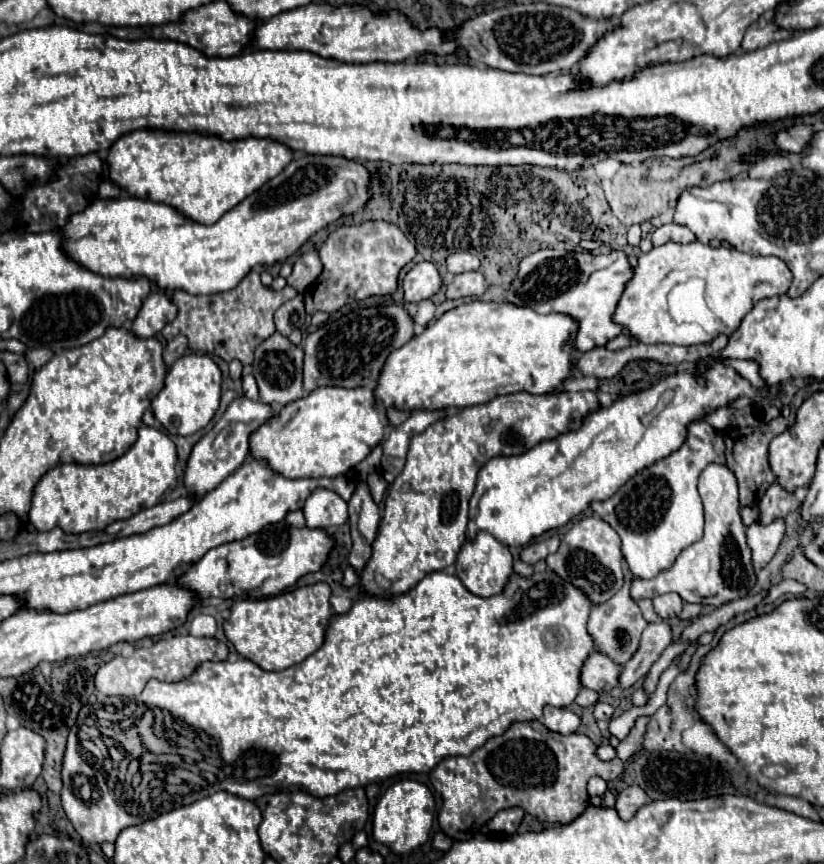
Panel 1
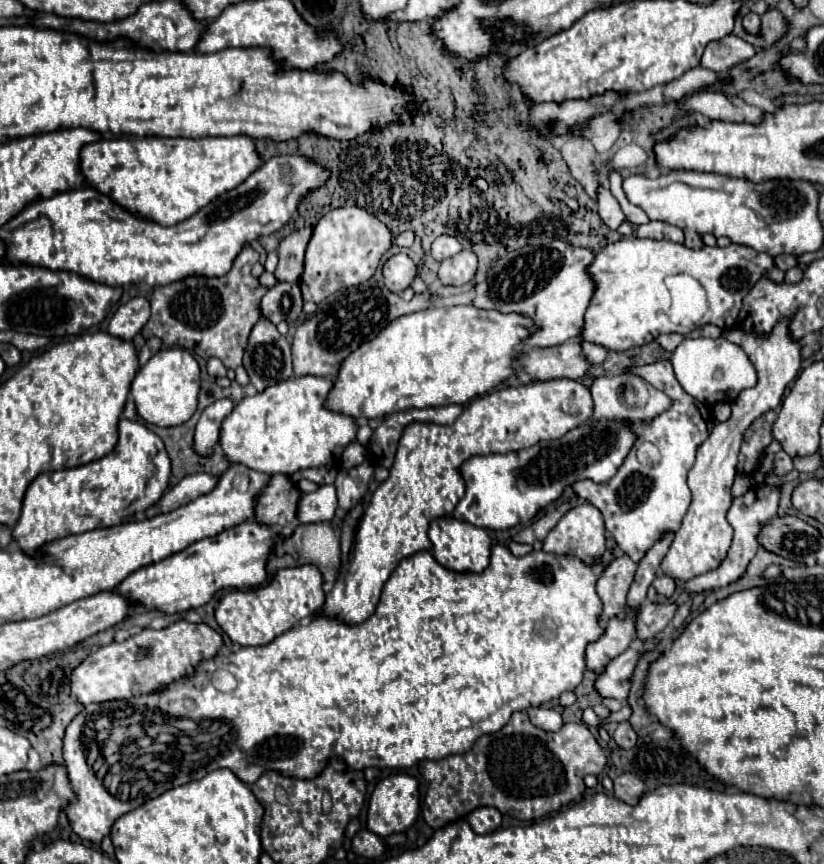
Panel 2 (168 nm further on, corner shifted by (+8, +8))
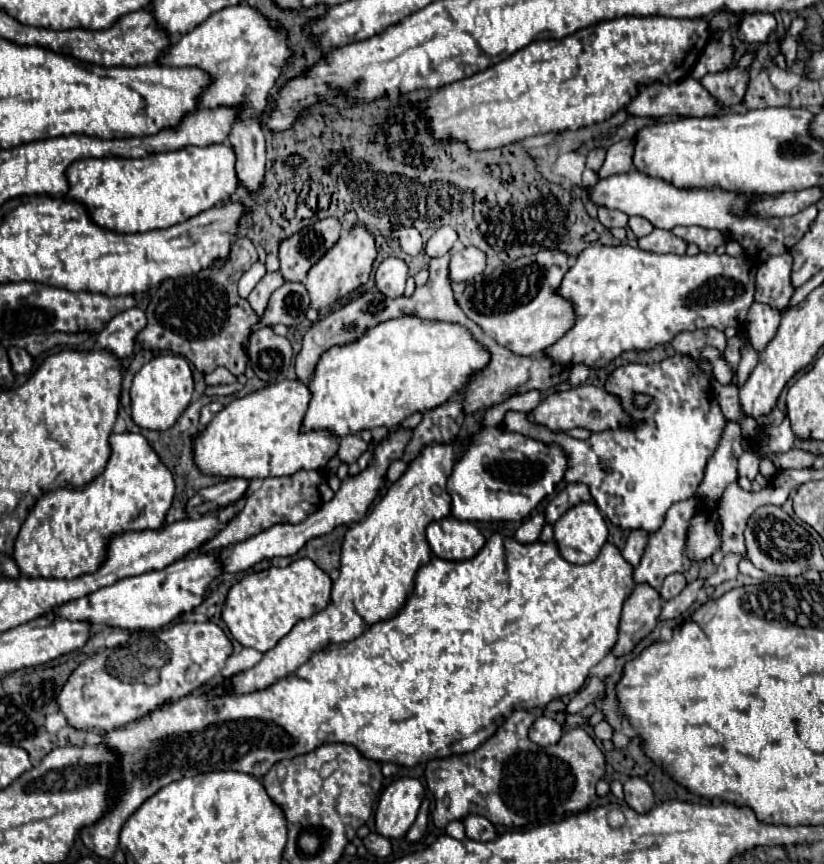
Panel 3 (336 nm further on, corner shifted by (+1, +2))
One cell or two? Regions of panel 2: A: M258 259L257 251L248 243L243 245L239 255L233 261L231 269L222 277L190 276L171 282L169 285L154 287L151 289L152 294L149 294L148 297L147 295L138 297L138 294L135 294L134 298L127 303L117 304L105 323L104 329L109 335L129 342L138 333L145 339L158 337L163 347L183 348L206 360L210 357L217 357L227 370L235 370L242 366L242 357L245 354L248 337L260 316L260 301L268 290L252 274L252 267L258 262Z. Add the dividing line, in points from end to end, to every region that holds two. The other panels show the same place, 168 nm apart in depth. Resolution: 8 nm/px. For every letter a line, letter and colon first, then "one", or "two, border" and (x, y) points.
A: two, border (148, 297), (150, 314), (140, 332)

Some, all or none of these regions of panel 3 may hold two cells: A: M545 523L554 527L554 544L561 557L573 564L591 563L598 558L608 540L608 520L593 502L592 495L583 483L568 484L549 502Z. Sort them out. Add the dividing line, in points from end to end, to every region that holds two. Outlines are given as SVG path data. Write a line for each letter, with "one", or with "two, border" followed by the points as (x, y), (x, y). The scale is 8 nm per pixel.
A: two, border (592, 502), (578, 502), (574, 504), (554, 525)

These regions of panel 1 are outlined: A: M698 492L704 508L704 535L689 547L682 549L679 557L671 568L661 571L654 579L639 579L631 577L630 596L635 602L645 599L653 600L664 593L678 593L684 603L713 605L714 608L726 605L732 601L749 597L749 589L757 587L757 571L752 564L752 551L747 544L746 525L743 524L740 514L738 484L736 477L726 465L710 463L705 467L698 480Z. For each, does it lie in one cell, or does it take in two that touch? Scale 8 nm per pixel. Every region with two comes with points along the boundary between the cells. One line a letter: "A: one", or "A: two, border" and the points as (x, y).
A: one

